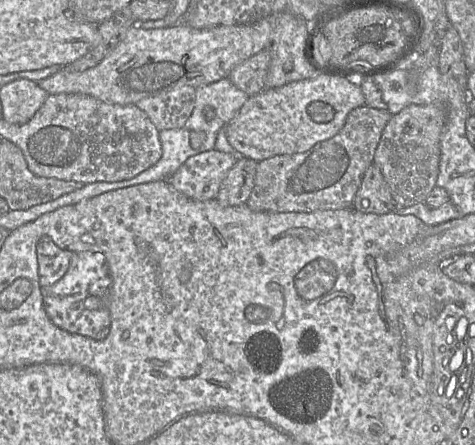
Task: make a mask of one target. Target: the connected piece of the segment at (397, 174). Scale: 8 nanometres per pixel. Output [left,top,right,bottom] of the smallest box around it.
[373,102,447,209]

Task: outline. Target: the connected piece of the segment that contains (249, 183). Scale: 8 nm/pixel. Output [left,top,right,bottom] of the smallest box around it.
[216,157,257,206]

